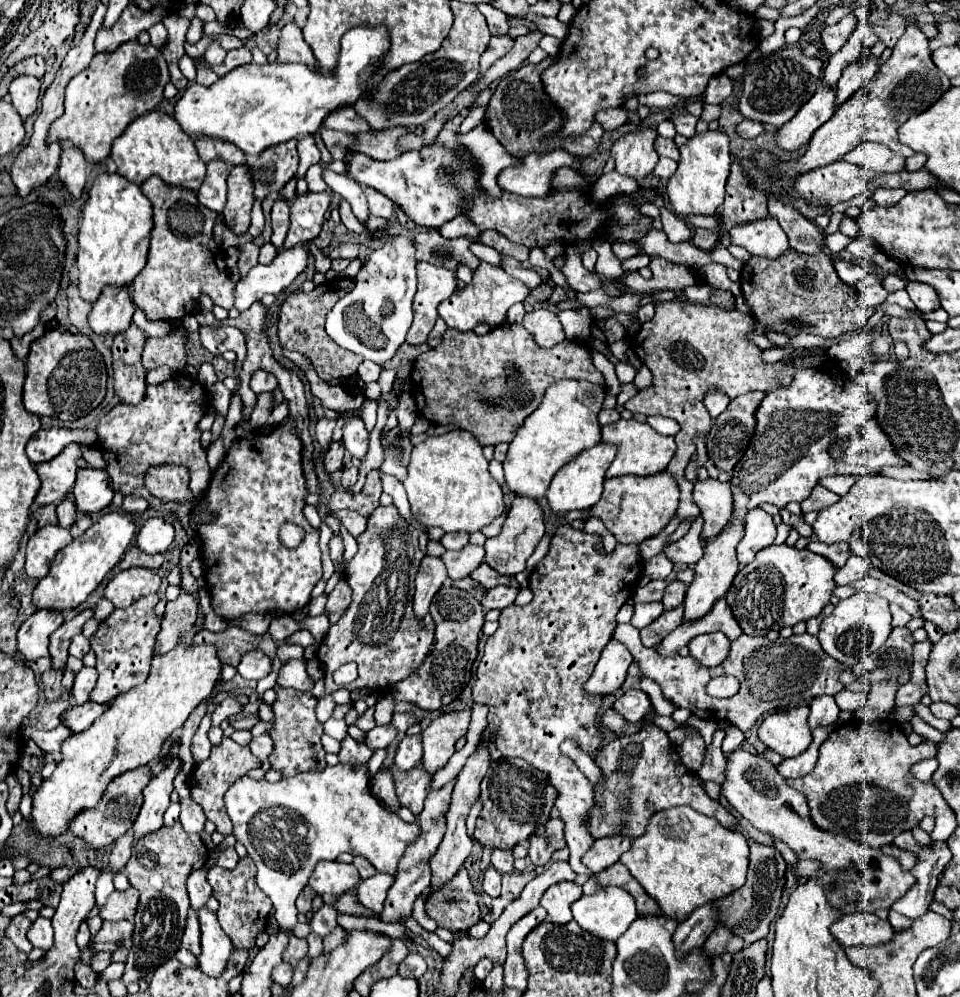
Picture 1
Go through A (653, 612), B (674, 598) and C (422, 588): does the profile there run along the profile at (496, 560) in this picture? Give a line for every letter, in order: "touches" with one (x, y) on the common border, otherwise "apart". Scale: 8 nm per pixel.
A: apart
B: apart
C: apart

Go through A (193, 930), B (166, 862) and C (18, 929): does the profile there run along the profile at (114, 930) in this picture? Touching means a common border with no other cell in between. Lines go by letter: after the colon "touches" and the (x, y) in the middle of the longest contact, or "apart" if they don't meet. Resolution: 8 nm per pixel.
A: apart
B: touches (133, 931)
C: apart

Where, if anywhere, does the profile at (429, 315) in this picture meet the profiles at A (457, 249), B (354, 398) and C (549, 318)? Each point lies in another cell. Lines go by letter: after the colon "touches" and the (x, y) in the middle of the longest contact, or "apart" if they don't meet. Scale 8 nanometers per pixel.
A: touches (436, 264)
B: apart
C: apart

